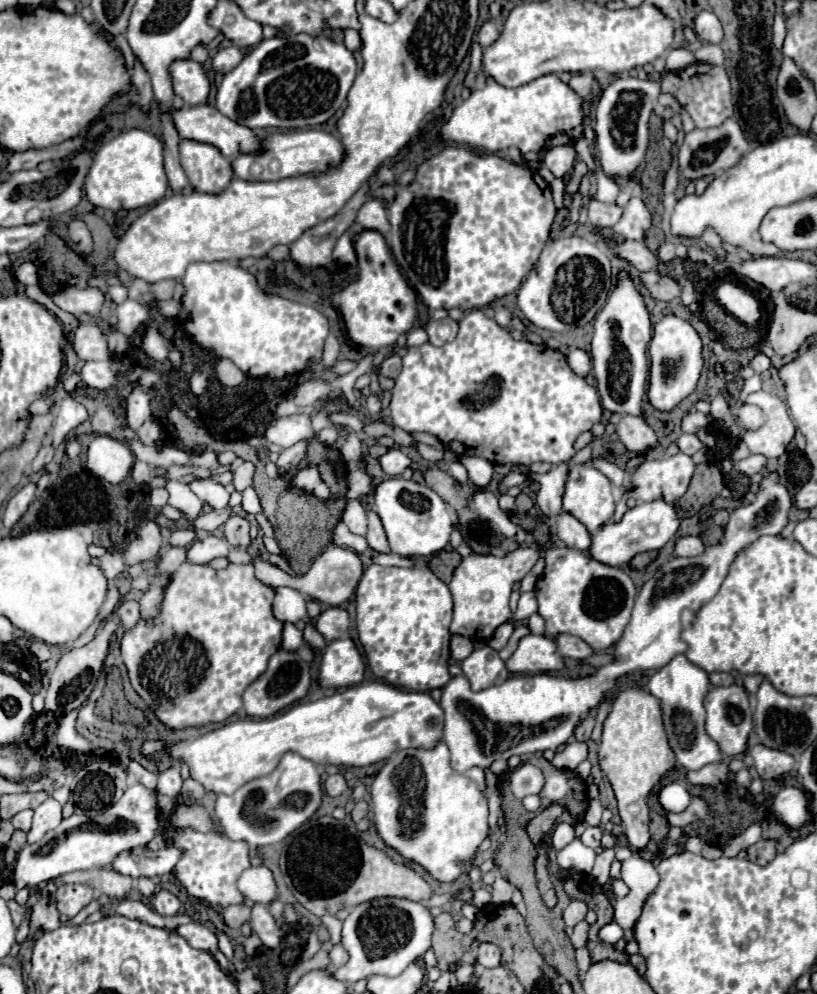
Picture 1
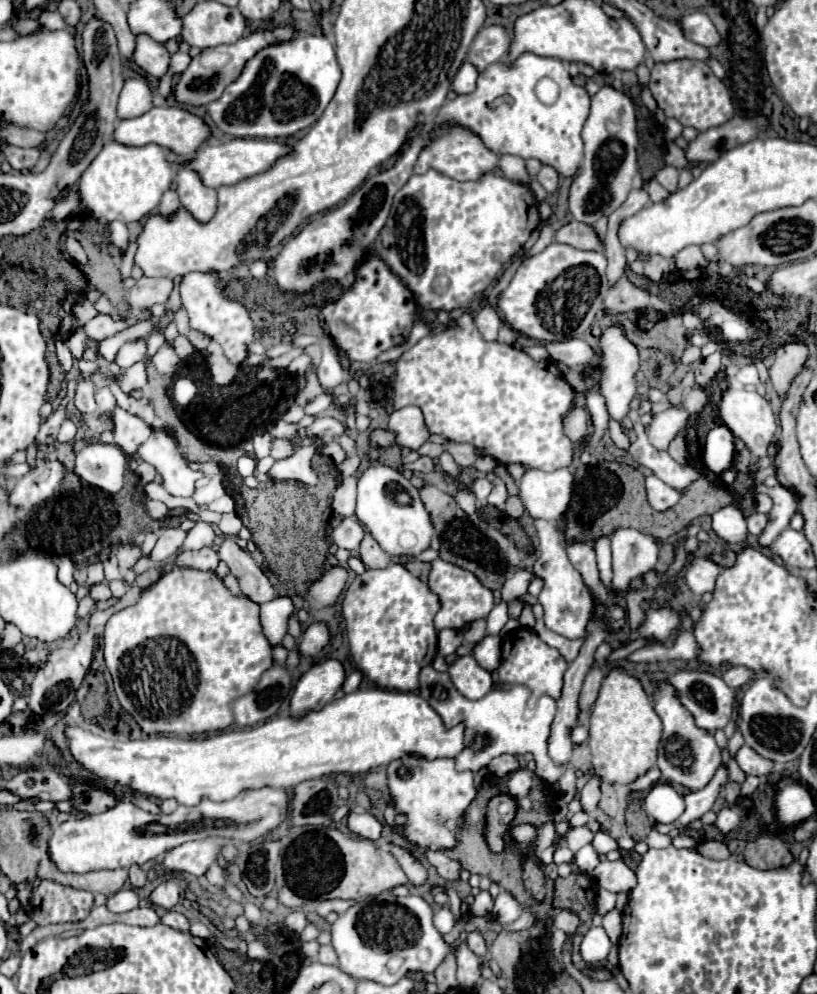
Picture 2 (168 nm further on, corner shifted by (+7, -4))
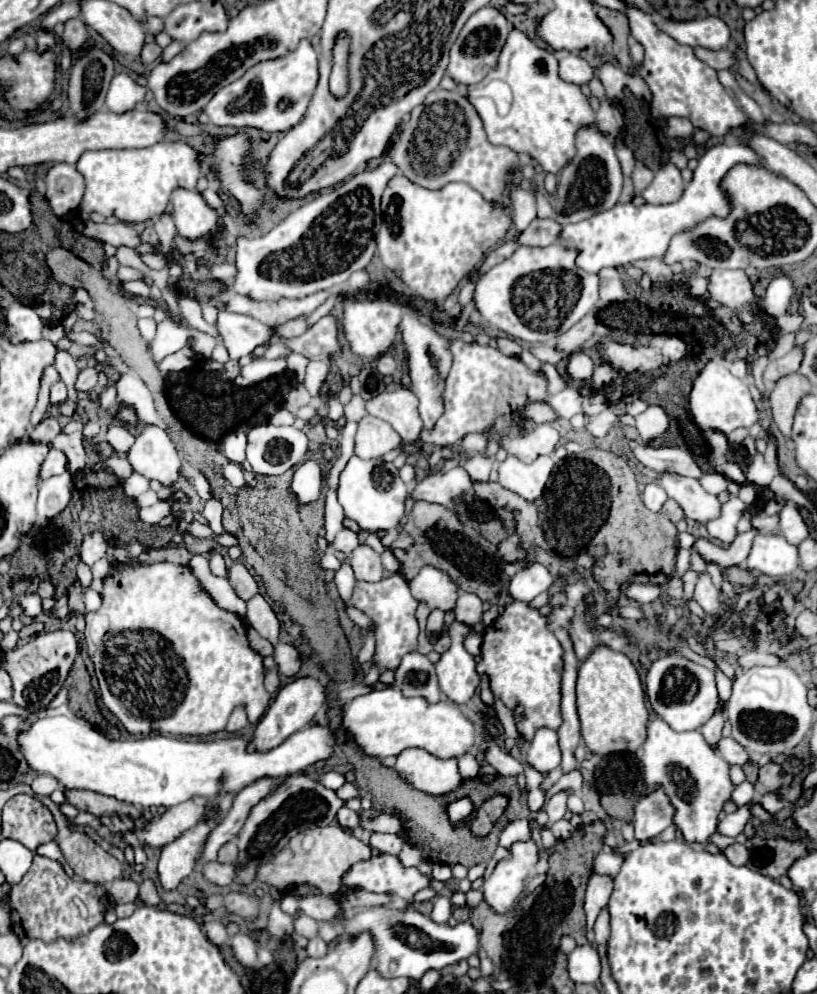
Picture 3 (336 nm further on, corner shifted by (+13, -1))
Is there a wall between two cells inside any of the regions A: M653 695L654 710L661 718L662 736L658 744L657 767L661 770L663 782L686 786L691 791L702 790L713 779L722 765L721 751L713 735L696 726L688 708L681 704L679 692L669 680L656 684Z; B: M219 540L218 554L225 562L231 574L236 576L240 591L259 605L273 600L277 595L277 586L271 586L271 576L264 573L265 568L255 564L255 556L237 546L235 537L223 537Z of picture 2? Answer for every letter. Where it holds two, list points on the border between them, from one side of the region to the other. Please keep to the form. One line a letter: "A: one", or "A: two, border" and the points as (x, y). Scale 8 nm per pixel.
A: one
B: one

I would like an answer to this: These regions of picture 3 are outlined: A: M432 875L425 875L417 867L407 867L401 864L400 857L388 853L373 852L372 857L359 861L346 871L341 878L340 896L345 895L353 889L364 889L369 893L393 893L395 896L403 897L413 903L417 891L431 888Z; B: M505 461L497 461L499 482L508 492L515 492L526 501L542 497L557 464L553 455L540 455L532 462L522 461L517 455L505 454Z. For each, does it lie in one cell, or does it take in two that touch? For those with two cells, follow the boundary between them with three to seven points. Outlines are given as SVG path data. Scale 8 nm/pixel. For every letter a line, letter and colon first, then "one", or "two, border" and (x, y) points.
A: one
B: one

